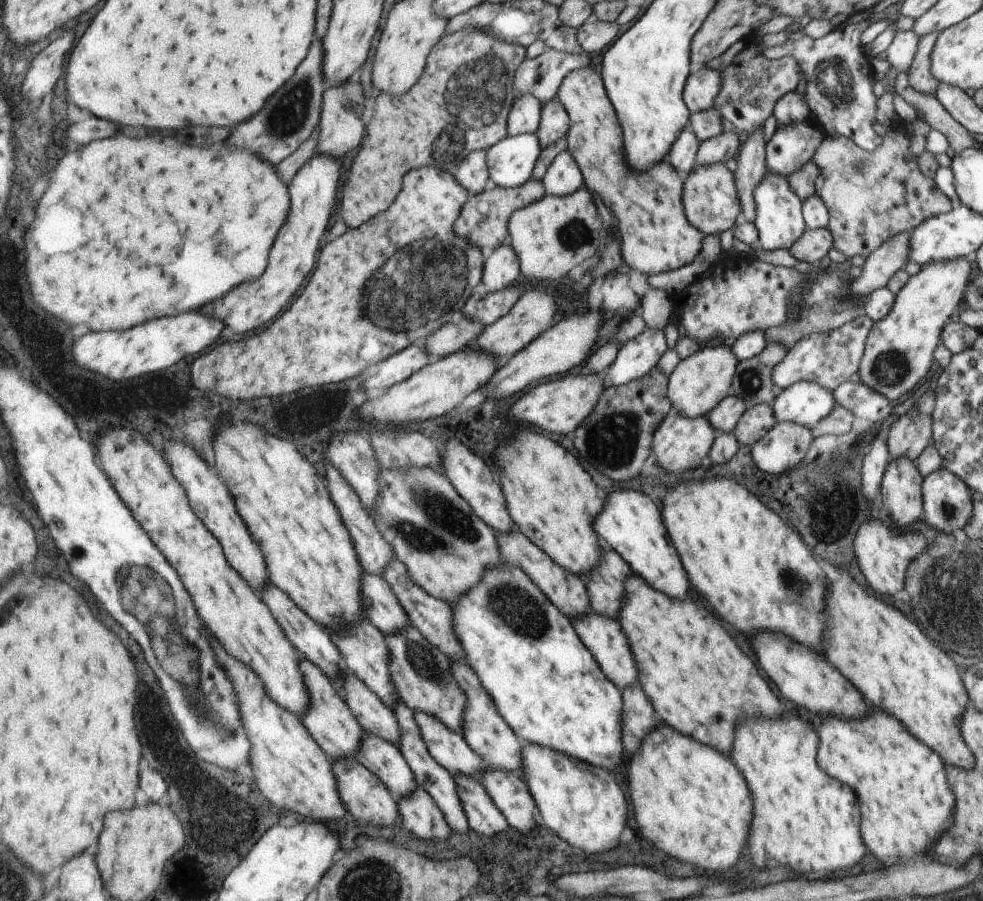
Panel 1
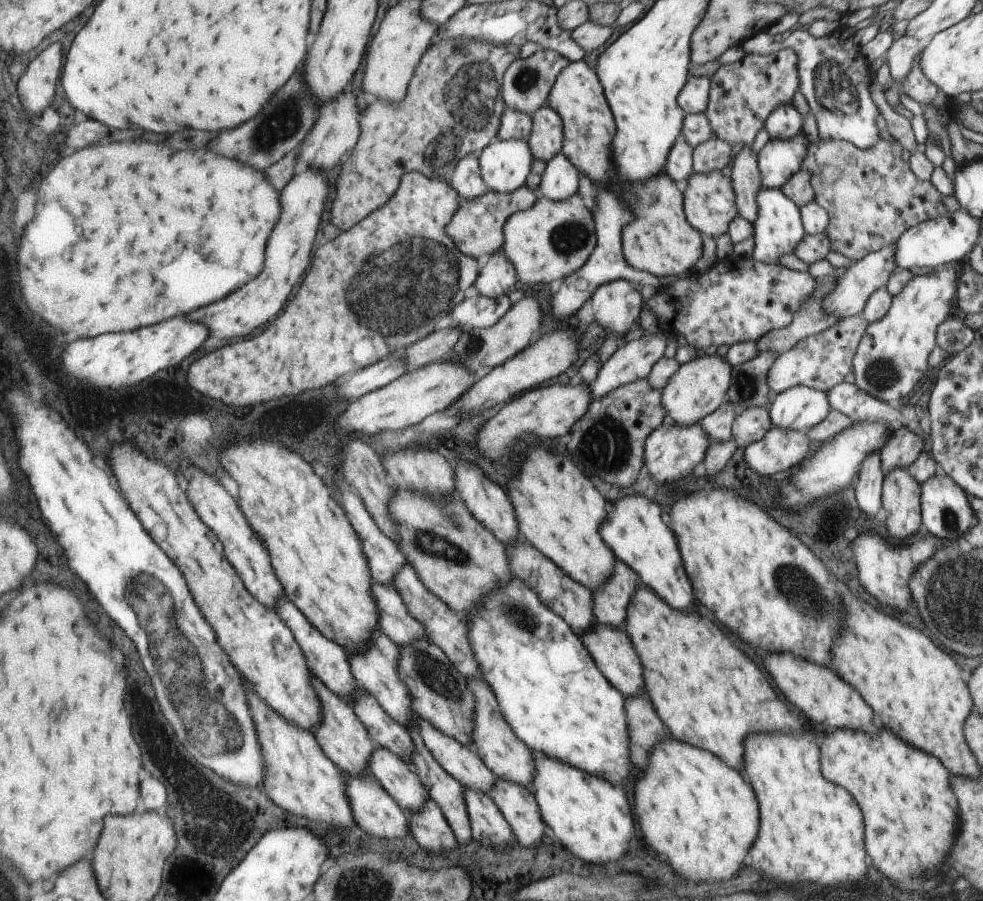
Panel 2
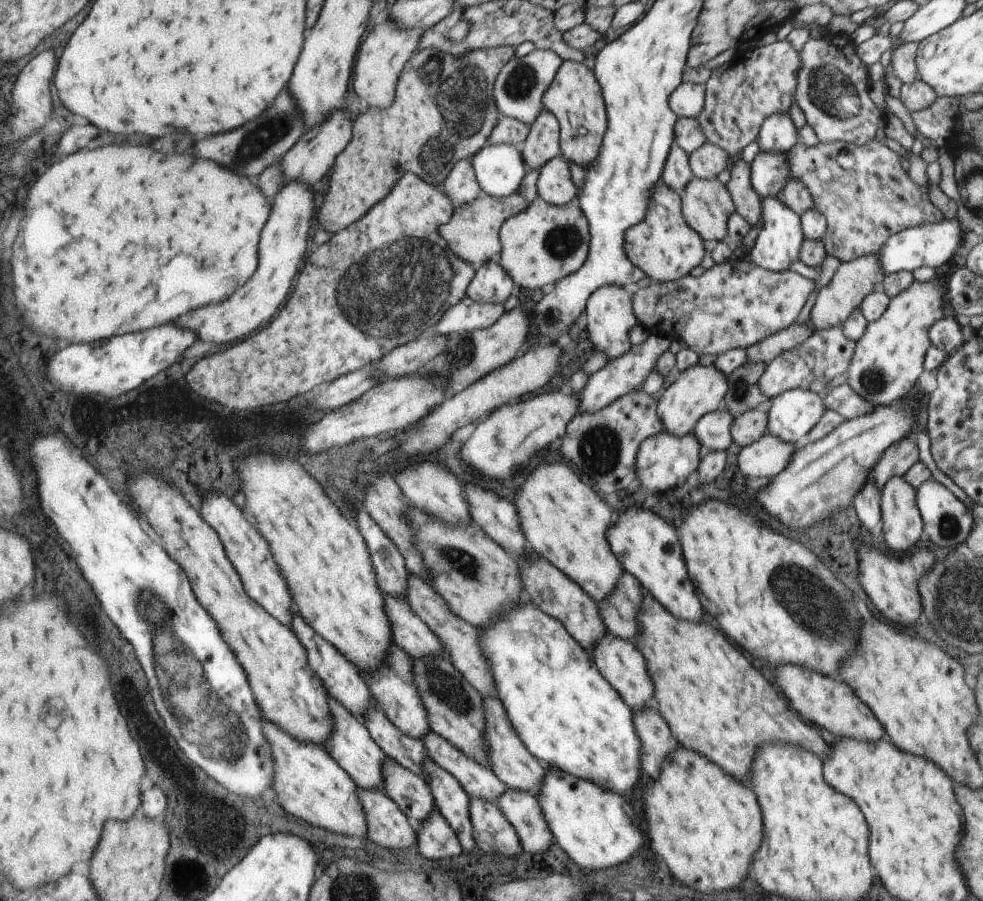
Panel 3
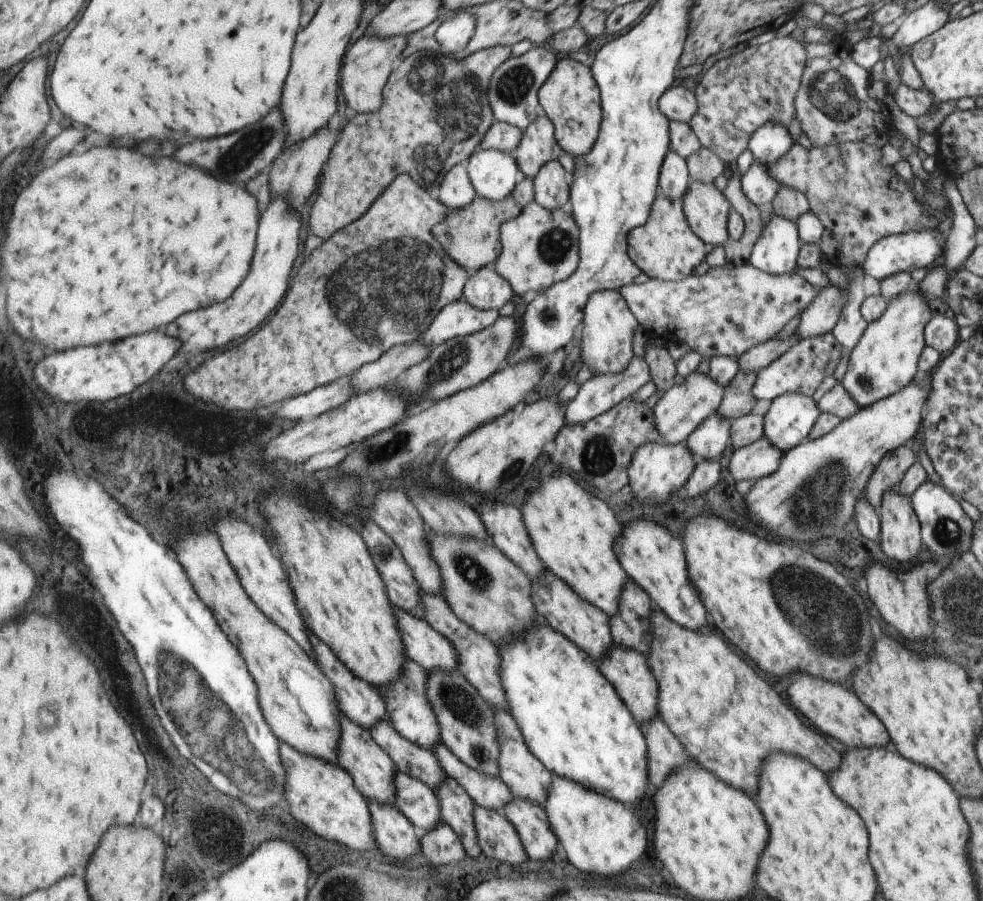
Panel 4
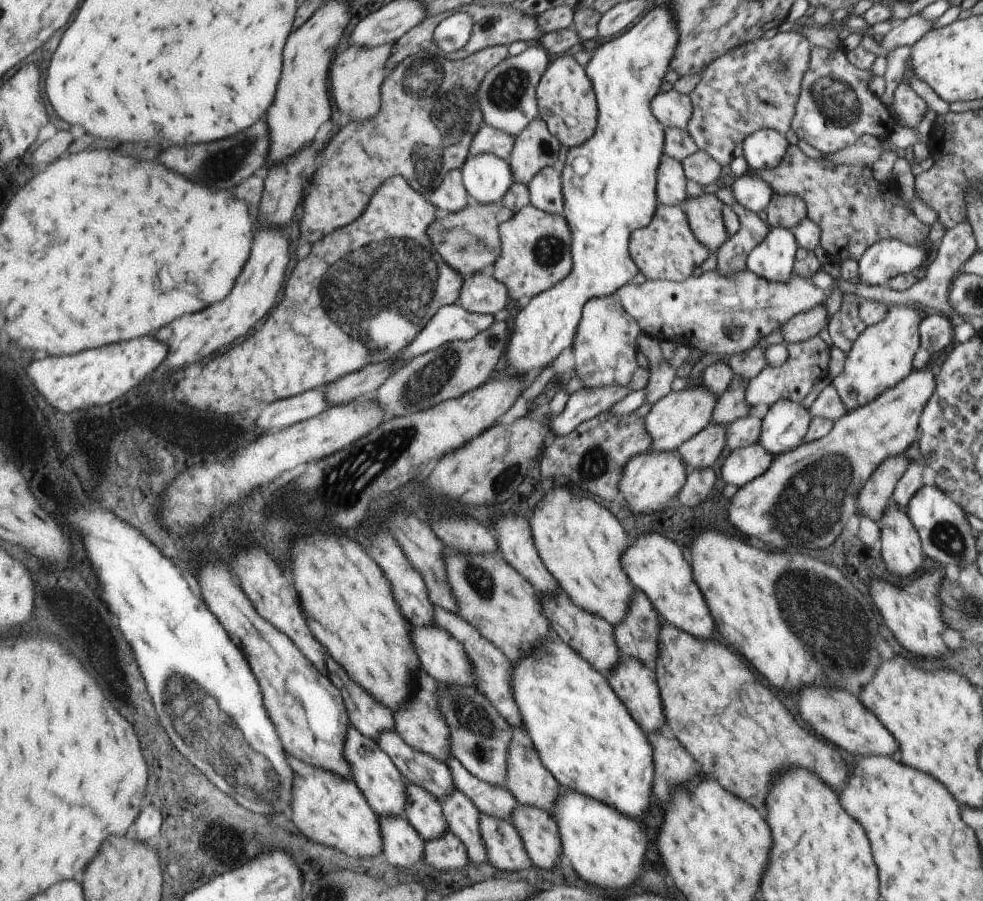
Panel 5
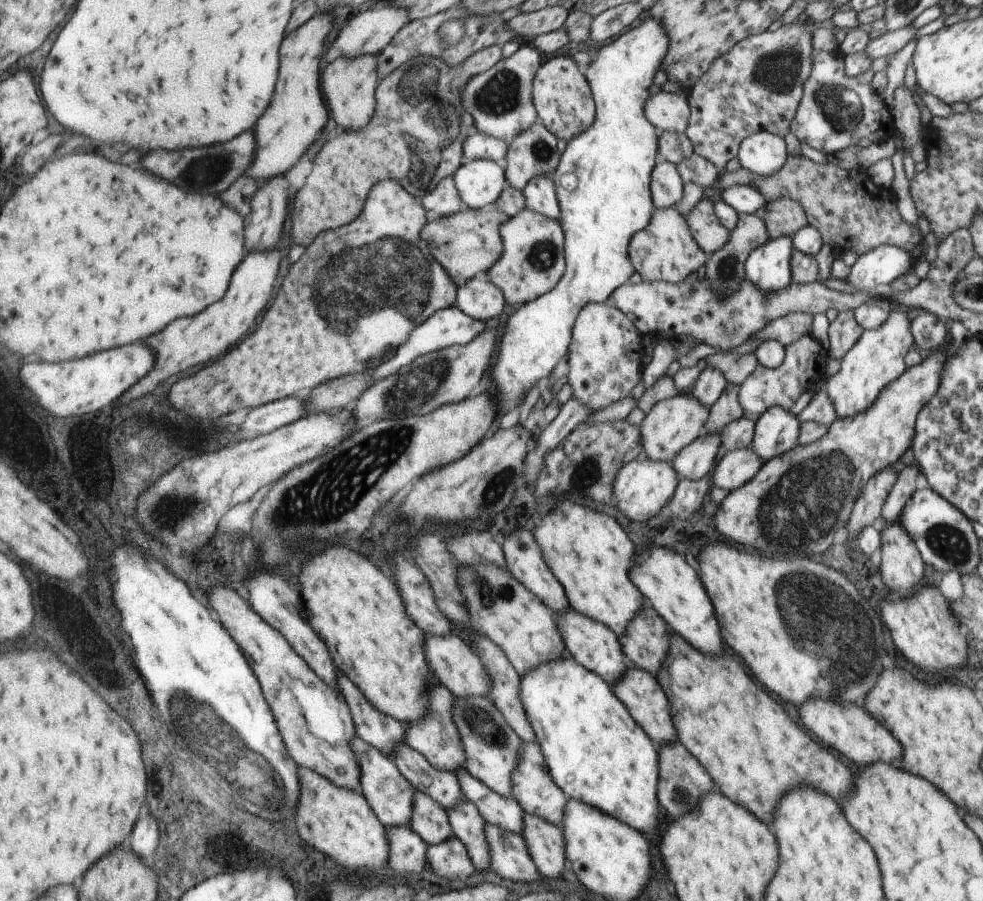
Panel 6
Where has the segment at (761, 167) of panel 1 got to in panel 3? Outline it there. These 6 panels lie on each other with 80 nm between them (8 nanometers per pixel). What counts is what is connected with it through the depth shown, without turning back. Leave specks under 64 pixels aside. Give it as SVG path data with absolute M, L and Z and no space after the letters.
M741 159L730 165L729 171L730 177L726 186L733 202L736 203L737 214L753 227L759 222L762 210L761 198L750 182L751 166Z

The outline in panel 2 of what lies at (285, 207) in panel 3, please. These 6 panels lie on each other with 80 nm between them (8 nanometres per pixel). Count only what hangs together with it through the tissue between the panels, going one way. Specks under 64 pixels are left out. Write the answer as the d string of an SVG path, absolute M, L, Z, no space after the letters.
M303 167L298 170L281 194L283 218L279 222L281 226L277 226L277 230L273 232L273 242L269 242L269 258L263 274L253 282L245 284L241 290L233 292L229 298L189 314L189 318L197 322L207 322L207 326L213 326L213 336L221 340L243 338L253 334L261 326L269 324L287 304L295 286L307 272L307 266L311 266L313 244L317 240L319 226L323 220L321 214L325 214L327 200L331 194L329 180L323 172L313 167Z

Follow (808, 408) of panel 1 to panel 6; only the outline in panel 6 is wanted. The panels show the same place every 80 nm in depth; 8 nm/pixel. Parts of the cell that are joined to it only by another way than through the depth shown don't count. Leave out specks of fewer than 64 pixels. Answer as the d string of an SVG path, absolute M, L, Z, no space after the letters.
M775 405L756 420L750 447L765 462L795 447L799 433L798 416Z

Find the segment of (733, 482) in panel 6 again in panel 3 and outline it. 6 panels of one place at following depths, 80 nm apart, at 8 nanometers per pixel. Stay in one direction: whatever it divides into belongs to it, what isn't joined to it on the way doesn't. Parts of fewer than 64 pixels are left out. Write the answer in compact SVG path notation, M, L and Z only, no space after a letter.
M765 433L755 442L741 447L737 454L737 465L745 476L769 476L779 474L791 460L797 446Z

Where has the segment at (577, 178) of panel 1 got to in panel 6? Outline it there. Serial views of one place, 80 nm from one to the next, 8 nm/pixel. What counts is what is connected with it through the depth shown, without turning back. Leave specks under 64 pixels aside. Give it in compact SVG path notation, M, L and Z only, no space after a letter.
M549 175L535 177L525 188L528 208L545 216L560 219L562 208L558 199L556 182Z

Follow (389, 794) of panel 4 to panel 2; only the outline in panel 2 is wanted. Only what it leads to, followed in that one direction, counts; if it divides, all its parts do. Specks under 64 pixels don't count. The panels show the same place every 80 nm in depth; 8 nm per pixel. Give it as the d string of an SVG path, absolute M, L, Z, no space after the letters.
M312 672L312 685L317 691L318 697L322 704L322 721L320 725L314 728L313 734L324 747L325 754L332 759L341 770L349 774L360 775L369 773L368 764L377 746L371 740L367 727L357 716L351 702L343 700L338 694L335 694L315 673Z

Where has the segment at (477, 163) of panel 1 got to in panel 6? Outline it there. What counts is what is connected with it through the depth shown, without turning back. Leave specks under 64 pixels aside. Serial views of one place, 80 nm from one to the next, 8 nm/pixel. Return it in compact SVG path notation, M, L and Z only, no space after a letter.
M454 176L444 178L435 190L432 190L421 199L429 212L436 212L441 217L448 217L465 207Z

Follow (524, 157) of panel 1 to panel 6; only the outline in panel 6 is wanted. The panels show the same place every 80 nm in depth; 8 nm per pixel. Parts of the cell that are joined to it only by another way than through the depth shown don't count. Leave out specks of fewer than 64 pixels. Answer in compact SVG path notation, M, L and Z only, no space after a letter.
M489 159L466 160L454 177L465 207L474 209L497 204L499 197L511 186L506 168Z

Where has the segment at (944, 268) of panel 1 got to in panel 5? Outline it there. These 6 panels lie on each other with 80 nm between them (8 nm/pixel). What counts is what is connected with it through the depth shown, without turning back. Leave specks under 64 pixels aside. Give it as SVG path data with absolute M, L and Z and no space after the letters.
M888 305L883 320L865 330L853 341L845 353L843 371L831 384L835 387L847 411L857 409L875 400L884 390L899 384L911 373L911 358L920 348L919 312L905 305Z

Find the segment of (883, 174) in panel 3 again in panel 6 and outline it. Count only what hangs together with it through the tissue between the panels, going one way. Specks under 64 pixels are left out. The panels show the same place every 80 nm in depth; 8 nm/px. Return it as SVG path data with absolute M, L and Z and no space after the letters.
M789 154L784 165L776 173L767 176L751 174L751 172L743 168L736 170L736 172L723 171L720 178L721 192L731 185L743 184L753 185L764 196L766 204L769 201L775 201L776 198L783 197L797 201L804 210L806 224L811 225L819 232L822 242L832 248L834 258L839 257L845 251L853 251L857 256L861 256L871 249L876 249L879 245L895 245L909 252L921 240L917 225L909 224L900 217L892 189L873 185L867 176L866 169L863 168L842 169L833 163L817 164L801 154Z

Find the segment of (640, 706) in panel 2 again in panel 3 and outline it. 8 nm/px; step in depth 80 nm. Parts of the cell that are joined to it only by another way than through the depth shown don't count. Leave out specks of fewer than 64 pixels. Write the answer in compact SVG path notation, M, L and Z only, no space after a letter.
M653 708L639 709L631 712L635 734L641 742L639 746L639 764L645 772L647 780L657 776L660 762L677 746L671 738L667 724L659 718L657 710Z

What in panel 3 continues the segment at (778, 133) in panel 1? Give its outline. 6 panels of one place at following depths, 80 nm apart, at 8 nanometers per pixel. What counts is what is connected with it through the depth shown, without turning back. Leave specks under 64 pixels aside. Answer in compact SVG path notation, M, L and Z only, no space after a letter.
M759 151L751 166L750 182L759 197L776 196L790 176L787 152Z

